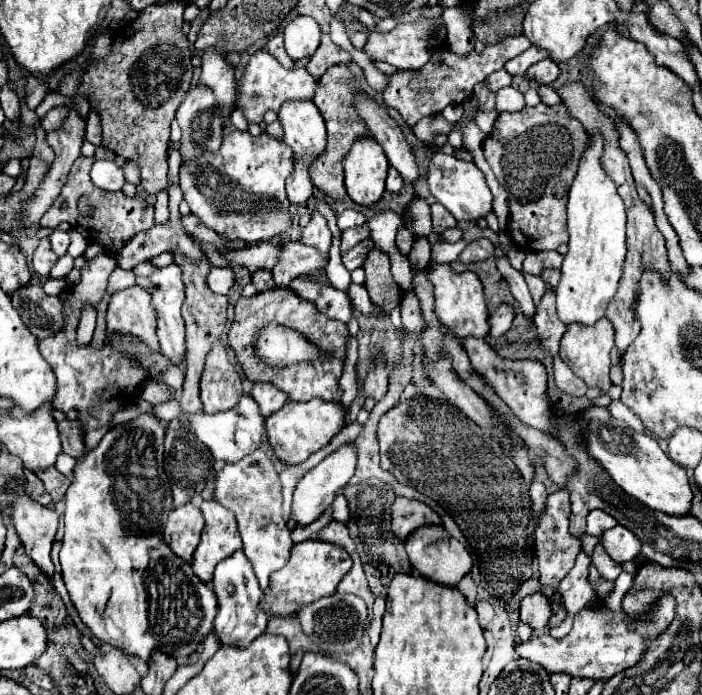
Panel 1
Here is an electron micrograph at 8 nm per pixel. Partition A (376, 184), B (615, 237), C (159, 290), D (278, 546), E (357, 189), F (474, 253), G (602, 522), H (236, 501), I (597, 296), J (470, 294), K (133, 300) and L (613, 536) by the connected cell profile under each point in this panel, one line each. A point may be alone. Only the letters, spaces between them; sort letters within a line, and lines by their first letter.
A E
B I
C
D H
F
G
J
K
L

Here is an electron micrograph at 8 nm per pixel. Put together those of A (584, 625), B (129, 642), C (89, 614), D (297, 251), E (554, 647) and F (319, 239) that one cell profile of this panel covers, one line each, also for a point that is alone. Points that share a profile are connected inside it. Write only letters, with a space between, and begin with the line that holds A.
A E
B C
D
F

